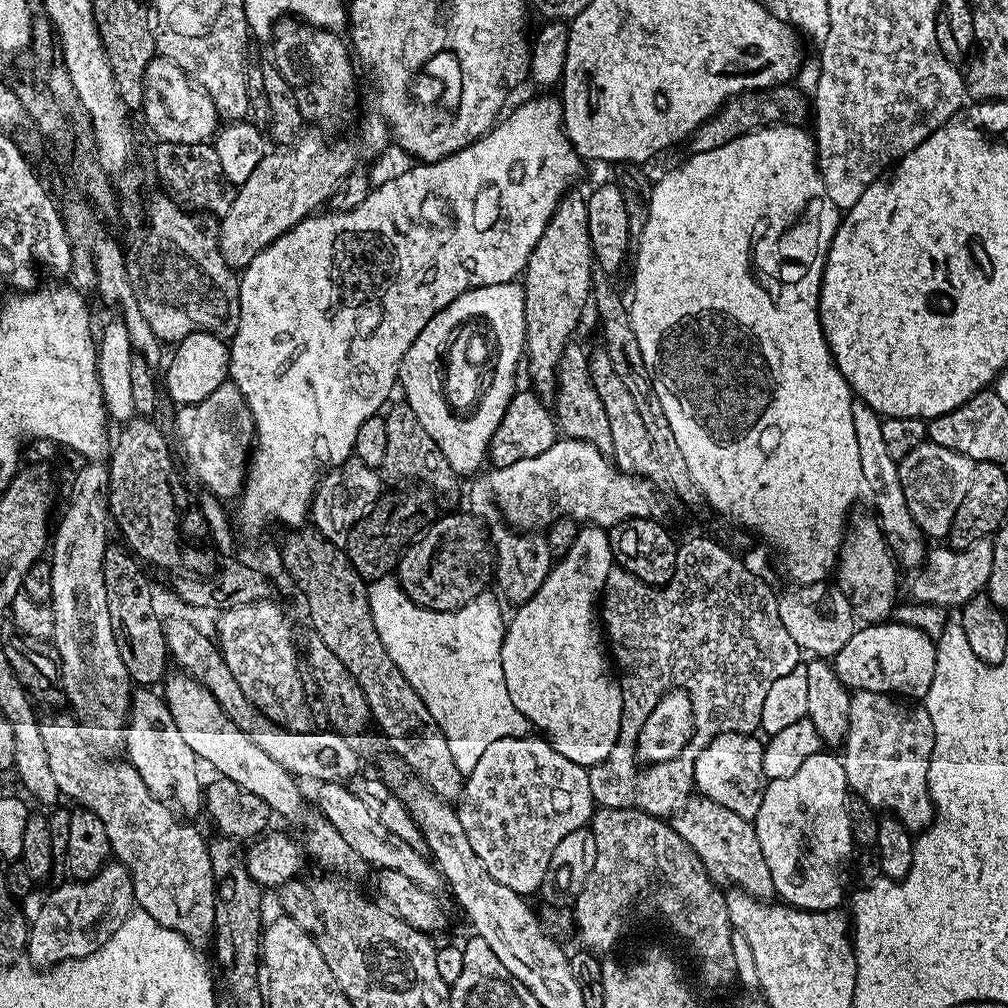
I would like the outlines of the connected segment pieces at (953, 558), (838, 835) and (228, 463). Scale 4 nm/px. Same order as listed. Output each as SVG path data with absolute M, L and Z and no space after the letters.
M986 539L965 548L943 547L933 552L931 549L924 563L909 575L912 577L908 580L908 592L920 604L937 604L940 608L955 609L987 589L990 570L994 570L995 543Z
M821 750L814 758L806 758L790 778L778 778L765 787L762 810L758 810L754 823L766 866L770 866L770 878L774 878L776 896L783 903L806 912L836 910L843 900L845 903L844 879L848 876L848 859L854 853L848 817L849 795L843 759L828 750Z
M222 382L210 398L197 404L185 404L177 407L176 436L180 439L180 448L192 467L192 472L204 483L203 491L217 498L224 496L239 497L246 479L246 469L250 463L250 453L254 447L254 425L248 413L248 404L242 398L238 386L231 382Z

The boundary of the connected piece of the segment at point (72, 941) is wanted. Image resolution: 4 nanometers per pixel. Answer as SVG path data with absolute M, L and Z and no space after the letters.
M109 862L97 876L67 883L45 898L44 905L36 912L36 921L31 921L26 956L33 960L29 960L33 965L55 966L64 960L81 960L84 956L94 954L110 937L116 935L118 926L122 926L122 922L126 922L128 915L134 911L134 886L122 863Z

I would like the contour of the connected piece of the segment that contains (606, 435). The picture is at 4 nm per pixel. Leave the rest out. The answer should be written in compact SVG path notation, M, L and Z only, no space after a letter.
M571 342L565 347L557 366L554 415L559 431L567 439L589 440L600 452L608 454L612 450L610 421L606 419L606 410L602 407L602 398L598 398L598 390L594 390L594 378L590 378L589 355L589 349L584 349L577 342Z

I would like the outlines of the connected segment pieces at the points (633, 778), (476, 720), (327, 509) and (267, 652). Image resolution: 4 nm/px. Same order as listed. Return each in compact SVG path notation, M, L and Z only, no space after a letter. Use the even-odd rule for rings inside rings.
M690 688L686 692L691 698L693 722L692 736L688 744L675 759L651 763L645 767L646 770L640 773L638 772L640 764L636 755L636 743L643 724L636 724L636 728L632 728L632 724L628 724L628 708L623 710L618 741L614 744L614 750L600 764L588 769L590 792L595 805L608 809L634 807L650 813L651 816L661 818L674 816L685 805L695 789L694 764L698 754L710 744L723 727L720 724L720 692L712 692L712 696L708 696L708 692L700 696L696 688ZM672 784L680 784L680 788L672 792Z
M391 575L368 584L370 614L386 654L394 658L406 682L426 702L454 754L458 770L465 774L478 766L478 758L482 758L490 742L530 732L528 720L510 702L506 690L502 674L506 612L504 616L501 601L497 600L485 590L456 612L435 612L414 603Z
M350 458L340 467L331 469L317 484L310 509L311 523L330 543L337 546L347 545L350 529L368 513L368 509L381 495L382 483L377 469L366 466L361 460Z
M269 598L231 604L221 612L215 632L217 645L243 696L267 720L288 732L309 731L312 725L308 698L300 680L300 661L296 658L290 624L283 608Z

